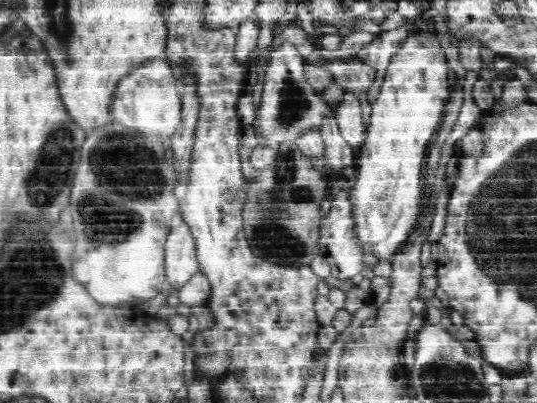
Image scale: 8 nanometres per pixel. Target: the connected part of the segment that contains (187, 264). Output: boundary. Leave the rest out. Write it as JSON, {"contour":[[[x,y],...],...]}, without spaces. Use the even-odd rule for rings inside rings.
{"contour":[[[185,224],[171,229],[165,245],[165,282],[179,288],[197,273],[199,273],[199,263],[190,229]]]}

